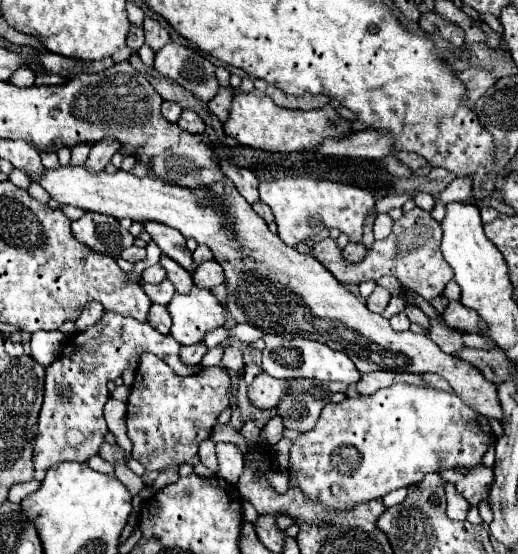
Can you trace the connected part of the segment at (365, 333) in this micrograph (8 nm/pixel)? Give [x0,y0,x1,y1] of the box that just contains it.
[36,166,502,420]

